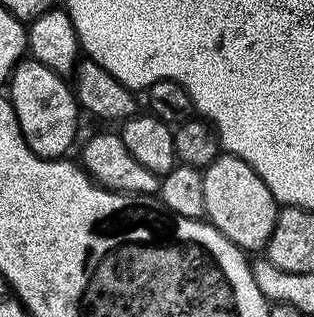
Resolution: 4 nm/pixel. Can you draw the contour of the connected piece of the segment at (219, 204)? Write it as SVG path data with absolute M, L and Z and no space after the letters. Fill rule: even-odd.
M227 154L217 156L211 166L203 169L203 174L207 223L213 224L227 240L243 248L245 253L256 254L252 252L259 248L260 251L267 249L270 234L274 234L278 205L266 182L262 182L262 178L258 178L256 171L246 166L246 162Z

